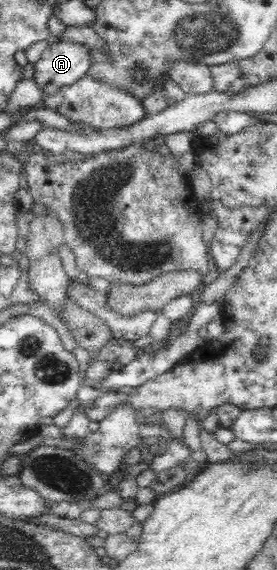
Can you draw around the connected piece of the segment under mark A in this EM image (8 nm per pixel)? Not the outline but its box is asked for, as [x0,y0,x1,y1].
[33,41,90,99]

